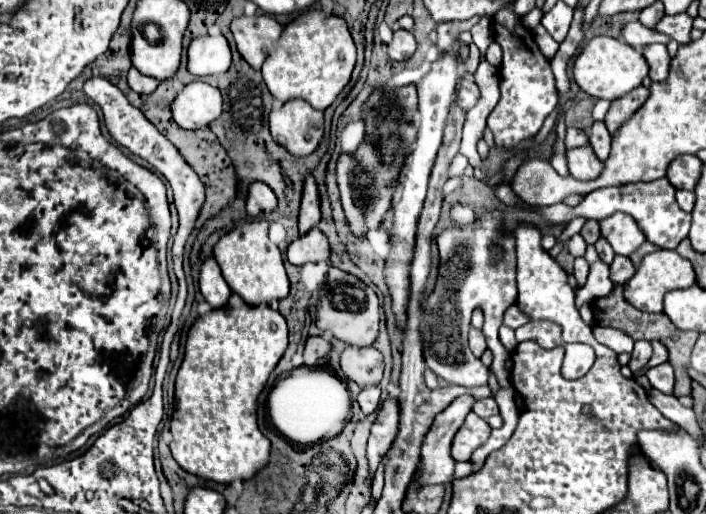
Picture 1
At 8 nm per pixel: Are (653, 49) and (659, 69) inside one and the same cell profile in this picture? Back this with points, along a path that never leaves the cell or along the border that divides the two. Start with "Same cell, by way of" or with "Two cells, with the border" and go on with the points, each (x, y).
Same cell, by way of (664, 60)

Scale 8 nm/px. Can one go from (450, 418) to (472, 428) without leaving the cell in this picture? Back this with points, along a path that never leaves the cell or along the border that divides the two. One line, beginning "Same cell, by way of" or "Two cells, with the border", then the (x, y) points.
Two cells, with the border (457, 462), (452, 456), (452, 442), (456, 437), (456, 432), (465, 422), (466, 416), (471, 413)

